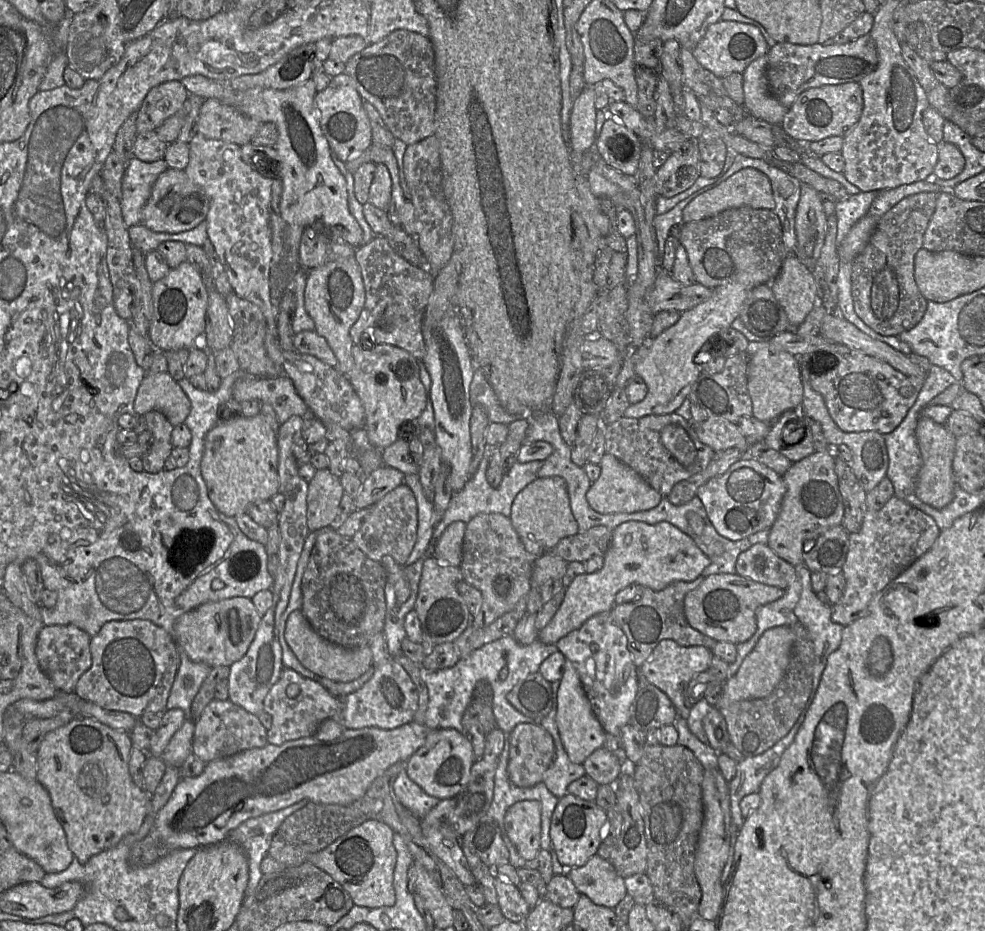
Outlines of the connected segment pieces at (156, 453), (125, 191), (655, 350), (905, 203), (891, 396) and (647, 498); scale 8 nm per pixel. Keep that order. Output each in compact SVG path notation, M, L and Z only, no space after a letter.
M149 411L143 415L146 427L152 434L152 443L142 456L144 471L157 473L164 469L165 461L174 448L171 435L174 426L159 411Z
M132 158L122 179L120 206L127 227L135 226L141 221L141 210L149 199L152 187L161 173L168 169L164 159L145 162Z
M740 273L733 282L714 288L708 300L681 313L679 320L656 338L647 337L642 344L647 346L648 353L644 357L639 357L636 361L635 373L644 380L648 392L642 401L630 404L625 410L623 417L641 418L648 415L674 413L687 398L691 385L700 375L700 364L694 362L694 357L700 352L707 341L712 341L719 336L719 332L731 327L732 322L739 317L749 292L756 286L759 285L756 285L750 273Z
M920 192L917 194L913 194L903 198L899 201L895 206L893 206L890 210L888 210L884 215L882 215L879 220L877 227L872 234L868 244L863 249L863 251L853 260L852 269L851 269L851 293L853 299L854 310L857 316L870 328L872 328L875 332L883 336L899 336L901 333L905 331L909 331L913 329L923 318L928 301L921 294L914 276L914 261L917 252L923 248L923 237L929 221L935 211L936 202L937 202L938 194L936 192Z
M836 343L810 347L797 358L802 379L807 379L812 388L822 395L834 423L848 433L877 431L884 435L894 431L916 402L925 379L906 376L886 362Z
M605 453L599 463L600 475L591 483L586 500L589 506L600 514L634 513L655 508L663 496L653 489L636 471L622 463L615 456Z

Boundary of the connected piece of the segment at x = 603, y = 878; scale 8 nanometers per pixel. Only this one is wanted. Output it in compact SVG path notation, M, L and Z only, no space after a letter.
M598 854L584 866L567 869L567 875L579 893L597 905L614 909L627 895L625 879Z

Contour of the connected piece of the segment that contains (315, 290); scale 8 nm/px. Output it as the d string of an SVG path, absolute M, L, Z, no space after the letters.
M356 258L336 260L323 266L309 270L305 291L305 307L315 323L315 331L326 339L334 352L338 365L337 369L349 379L349 374L354 366L353 346L354 342L350 335L351 327L357 321L365 304L366 293L361 274L361 269Z

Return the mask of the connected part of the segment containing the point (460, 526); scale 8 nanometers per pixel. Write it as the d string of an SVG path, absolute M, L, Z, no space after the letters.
M463 521L452 522L435 543L433 556L440 564L456 567L461 565L466 524Z

